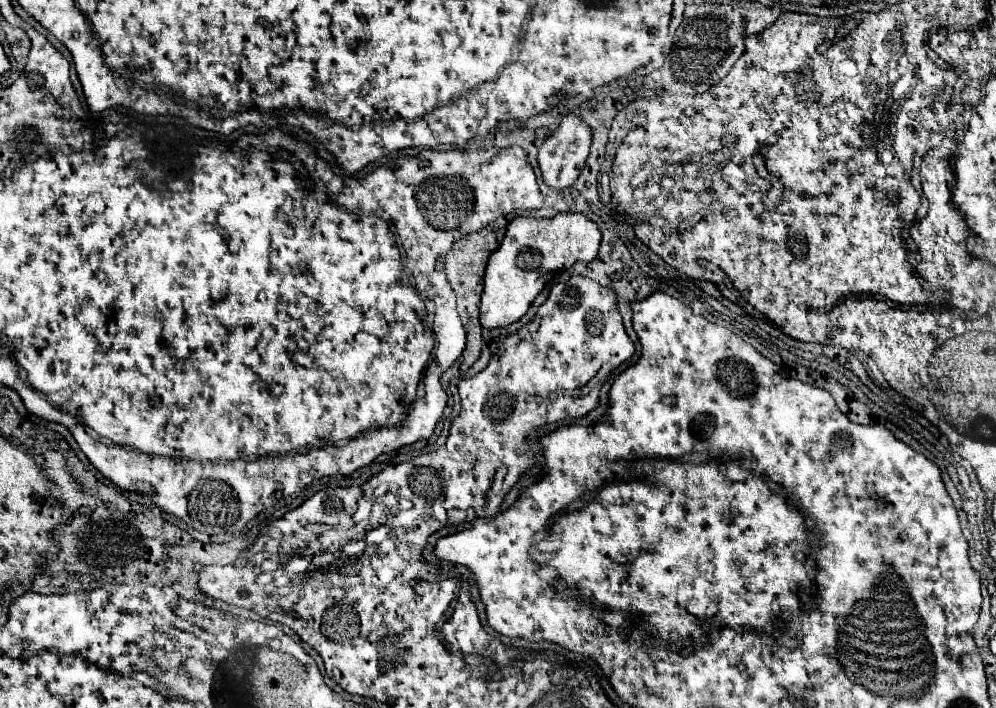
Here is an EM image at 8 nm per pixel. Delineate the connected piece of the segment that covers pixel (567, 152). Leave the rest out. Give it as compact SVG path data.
M567 113L563 117L563 121L559 123L559 127L555 129L553 135L549 135L545 139L545 143L539 149L539 167L541 167L541 175L543 181L553 187L553 189L567 189L573 185L573 181L579 177L579 173L585 167L585 161L589 157L589 147L591 147L591 137L593 131L591 127L581 121L575 113Z

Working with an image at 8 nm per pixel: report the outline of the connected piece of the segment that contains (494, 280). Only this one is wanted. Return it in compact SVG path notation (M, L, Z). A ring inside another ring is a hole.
M557 213L551 219L515 217L501 241L499 249L489 257L483 295L481 325L497 329L519 321L535 297L545 287L545 273L569 269L577 261L591 261L599 253L601 231L595 221L583 213Z

